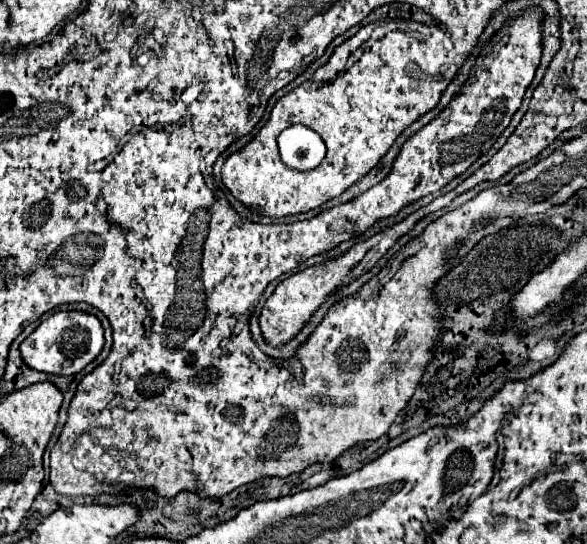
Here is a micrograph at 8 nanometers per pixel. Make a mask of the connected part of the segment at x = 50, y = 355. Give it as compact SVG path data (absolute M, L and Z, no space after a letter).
M71 310L57 312L43 320L35 332L31 332L21 342L21 358L23 362L39 372L55 374L55 376L73 376L81 372L87 364L91 364L99 352L103 350L103 326L97 316Z

